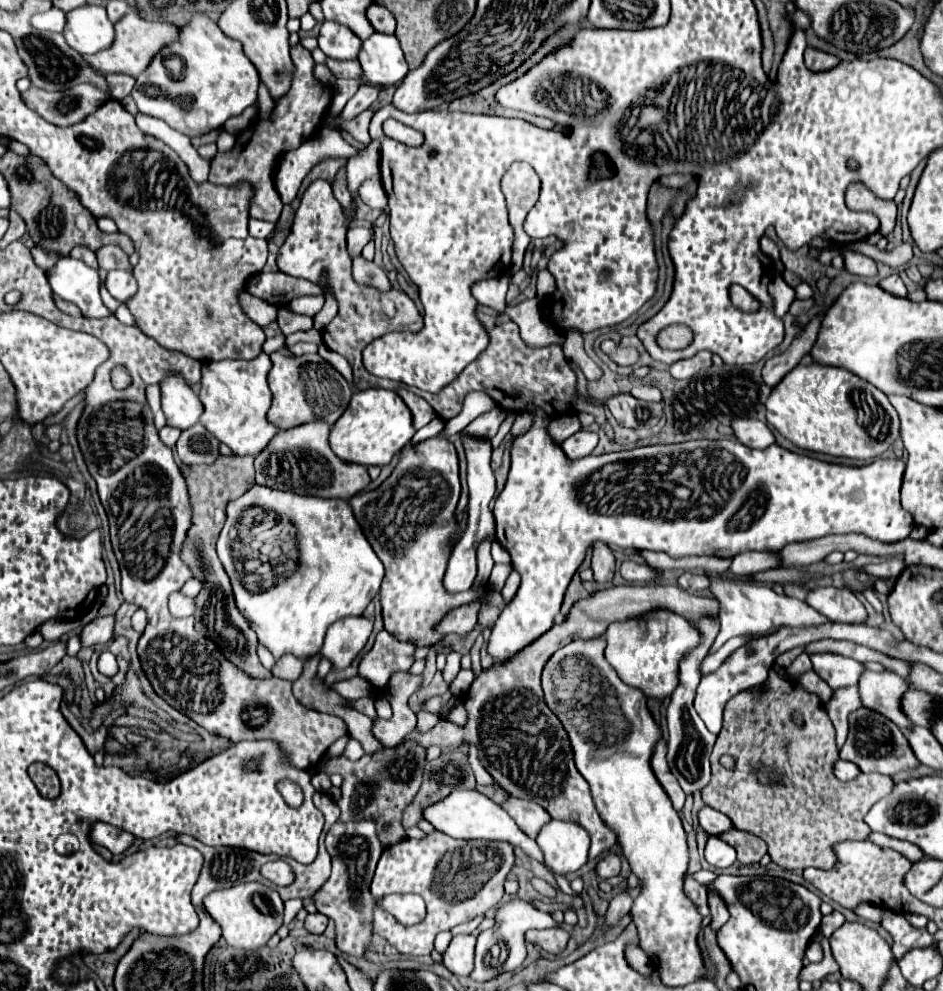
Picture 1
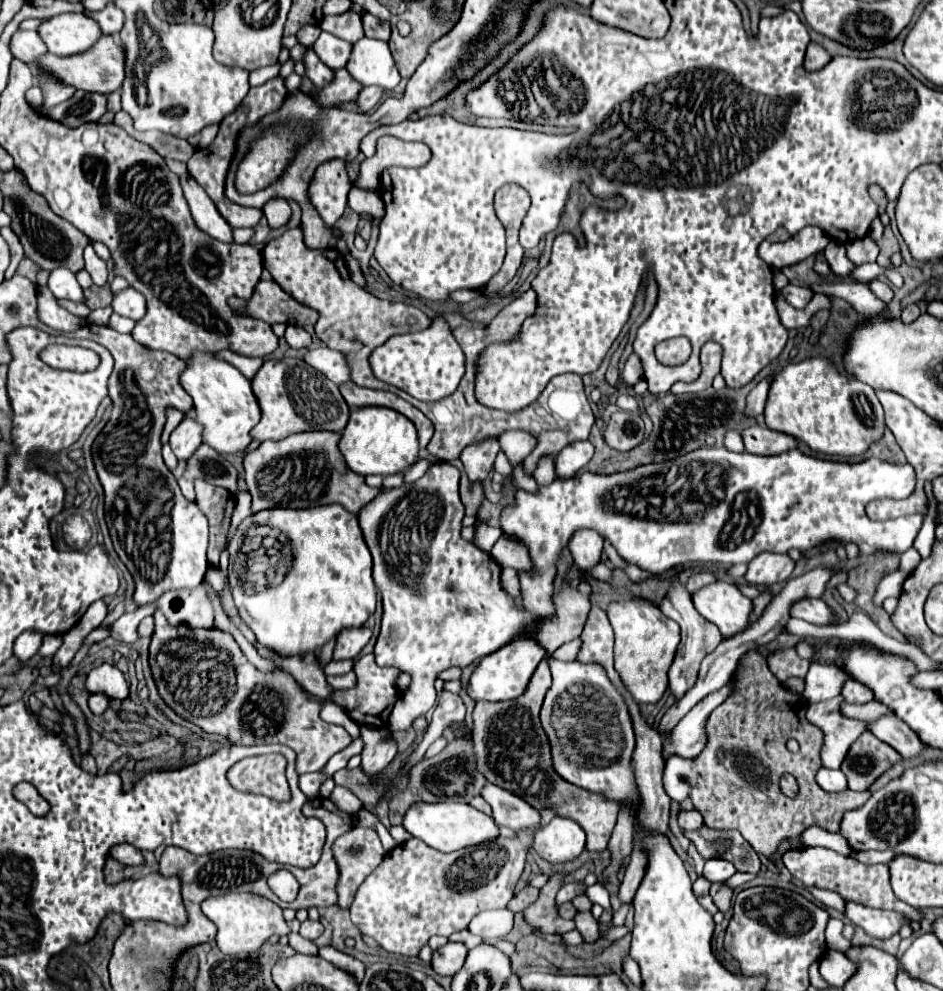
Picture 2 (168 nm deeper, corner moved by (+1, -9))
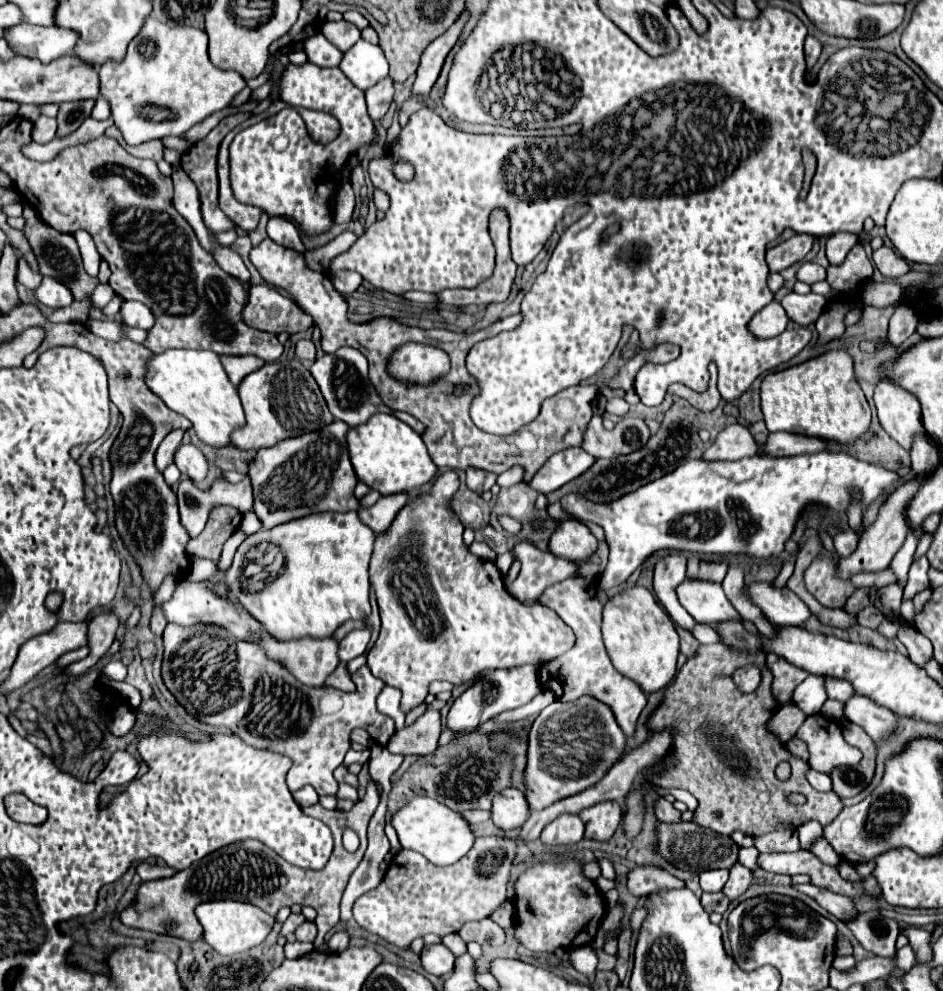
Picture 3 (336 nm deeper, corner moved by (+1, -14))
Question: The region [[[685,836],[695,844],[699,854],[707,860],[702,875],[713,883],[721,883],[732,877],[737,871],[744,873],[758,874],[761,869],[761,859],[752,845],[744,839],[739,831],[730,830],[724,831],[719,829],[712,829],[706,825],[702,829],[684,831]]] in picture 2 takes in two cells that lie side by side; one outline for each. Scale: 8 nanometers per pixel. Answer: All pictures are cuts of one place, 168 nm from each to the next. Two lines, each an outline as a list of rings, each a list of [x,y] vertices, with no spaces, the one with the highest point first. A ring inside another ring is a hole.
[[[706,825],[702,829],[684,831],[685,836],[695,844],[699,854],[705,860],[726,859],[737,871],[758,874],[761,859],[752,845],[739,831],[712,829]]]
[[[709,859],[704,867],[702,875],[711,884],[724,882],[737,872],[733,863],[726,859]]]

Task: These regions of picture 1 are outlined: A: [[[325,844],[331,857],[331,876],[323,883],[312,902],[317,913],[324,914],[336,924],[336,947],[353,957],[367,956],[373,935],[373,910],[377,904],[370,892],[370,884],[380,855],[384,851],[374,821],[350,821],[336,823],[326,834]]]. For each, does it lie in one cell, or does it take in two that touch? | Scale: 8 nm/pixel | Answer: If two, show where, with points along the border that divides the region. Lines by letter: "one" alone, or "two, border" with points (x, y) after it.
A: one

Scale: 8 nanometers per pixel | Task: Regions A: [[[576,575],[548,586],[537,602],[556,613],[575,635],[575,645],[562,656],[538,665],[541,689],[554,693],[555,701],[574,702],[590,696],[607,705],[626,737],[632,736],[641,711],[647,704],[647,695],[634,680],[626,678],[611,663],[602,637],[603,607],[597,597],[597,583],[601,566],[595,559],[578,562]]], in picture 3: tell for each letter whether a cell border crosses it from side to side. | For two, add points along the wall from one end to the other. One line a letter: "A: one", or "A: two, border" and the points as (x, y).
A: one

